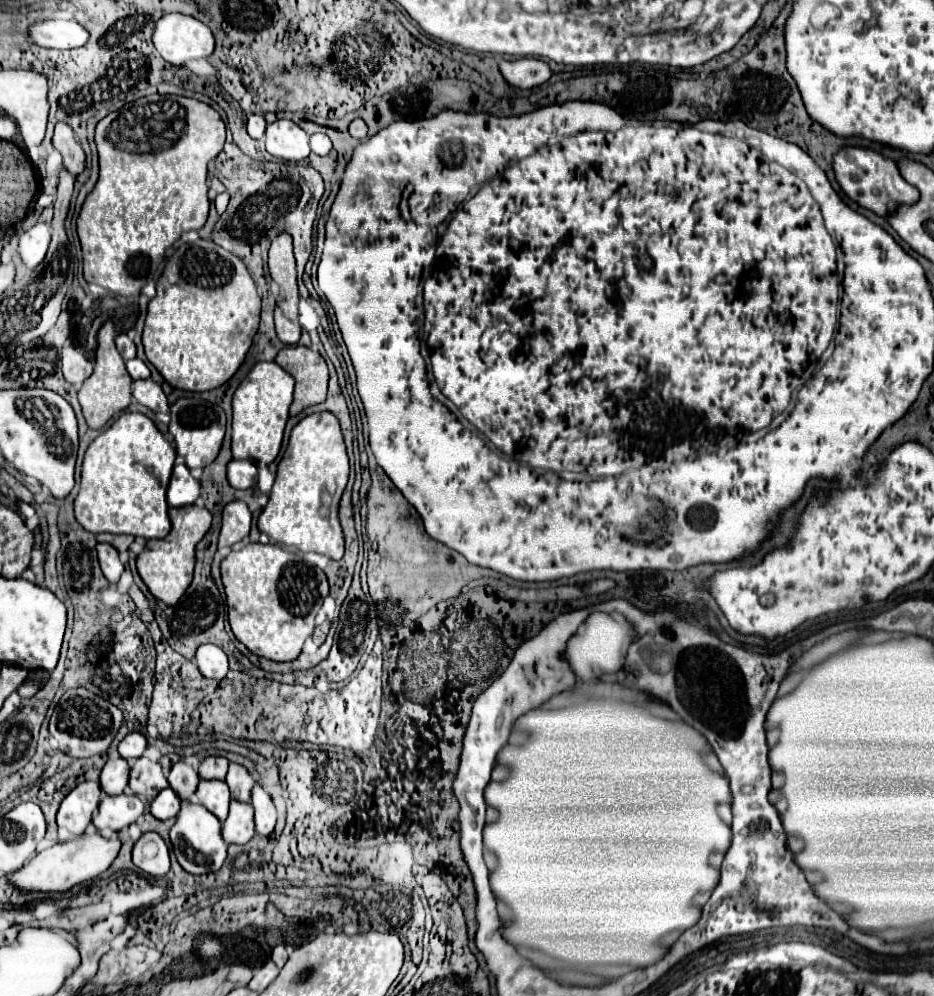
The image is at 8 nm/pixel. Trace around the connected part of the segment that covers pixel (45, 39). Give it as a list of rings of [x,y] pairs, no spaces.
[[[40,20],[28,26],[28,40],[42,48],[70,50],[86,44],[88,32],[74,20]]]

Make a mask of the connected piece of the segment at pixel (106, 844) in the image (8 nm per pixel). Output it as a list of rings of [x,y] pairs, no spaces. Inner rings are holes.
[[[82,834],[74,840],[56,844],[48,850],[42,850],[40,854],[36,854],[26,866],[22,866],[20,870],[16,870],[10,876],[12,886],[20,892],[20,894],[30,894],[30,892],[68,892],[70,888],[94,880],[96,876],[100,876],[118,856],[120,850],[120,840],[118,838],[102,838],[100,834]]]

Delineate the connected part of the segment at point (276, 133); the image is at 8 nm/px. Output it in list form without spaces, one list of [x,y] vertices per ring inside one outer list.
[[[276,120],[266,128],[266,150],[282,160],[304,160],[310,154],[308,134],[292,120]]]

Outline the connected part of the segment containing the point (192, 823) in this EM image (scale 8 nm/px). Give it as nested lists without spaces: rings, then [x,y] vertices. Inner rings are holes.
[[[196,802],[182,804],[180,814],[176,816],[176,824],[170,830],[170,840],[174,846],[176,860],[190,874],[218,872],[226,860],[226,844],[224,844],[222,834],[220,834],[220,820]]]

